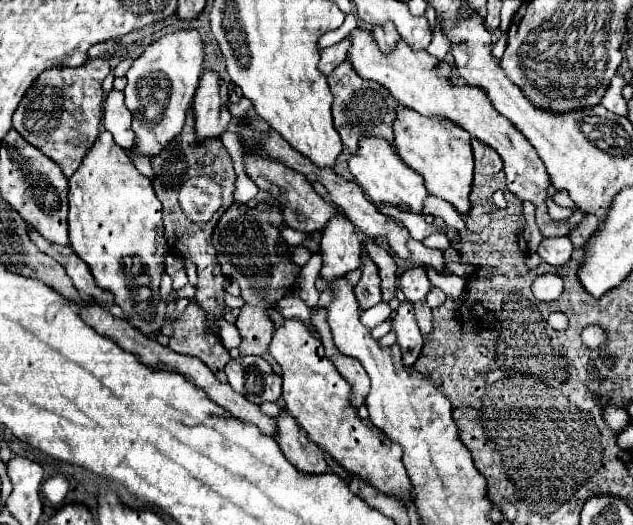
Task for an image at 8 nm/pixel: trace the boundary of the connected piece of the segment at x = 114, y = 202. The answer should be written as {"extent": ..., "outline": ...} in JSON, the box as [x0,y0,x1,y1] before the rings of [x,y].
{"extent":[69,130,169,334],"outline":[[[107,130],[97,136],[93,146],[83,156],[81,166],[69,178],[69,240],[75,254],[91,266],[97,286],[103,286],[115,294],[115,304],[125,310],[129,322],[143,334],[157,334],[165,324],[167,306],[167,302],[159,296],[159,280],[165,274],[165,258],[169,256],[163,230],[163,210],[151,180],[133,166],[129,152],[115,144]]]}

